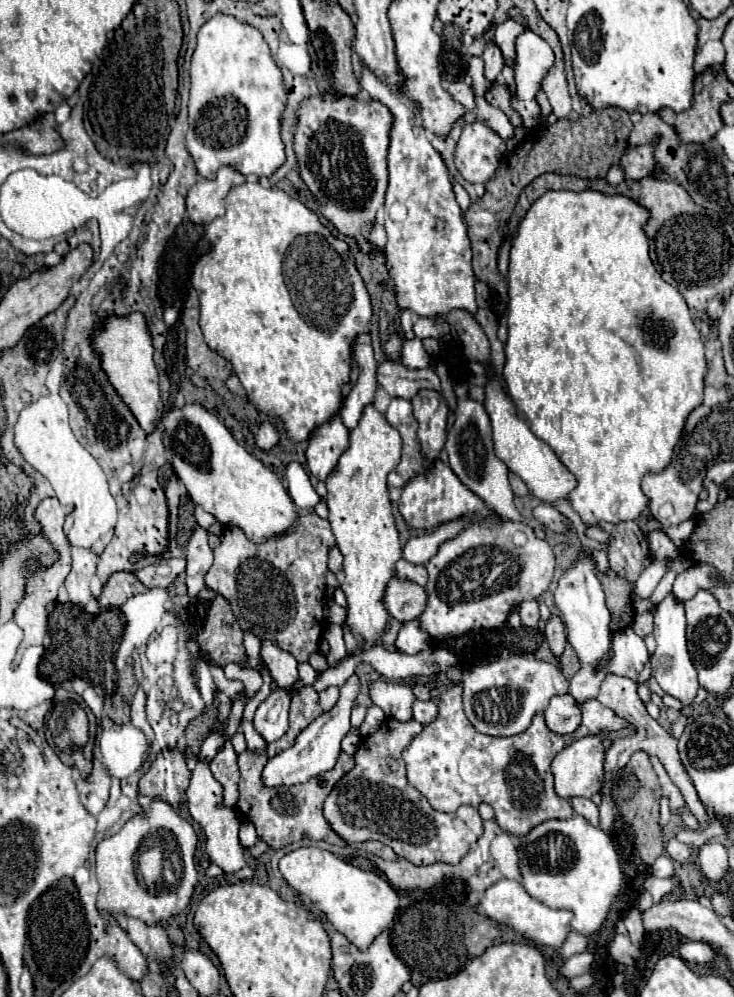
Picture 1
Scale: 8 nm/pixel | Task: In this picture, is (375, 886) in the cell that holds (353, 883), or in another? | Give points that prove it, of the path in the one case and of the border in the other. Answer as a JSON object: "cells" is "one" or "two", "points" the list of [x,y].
{"cells":"one","points":[[364,888]]}

